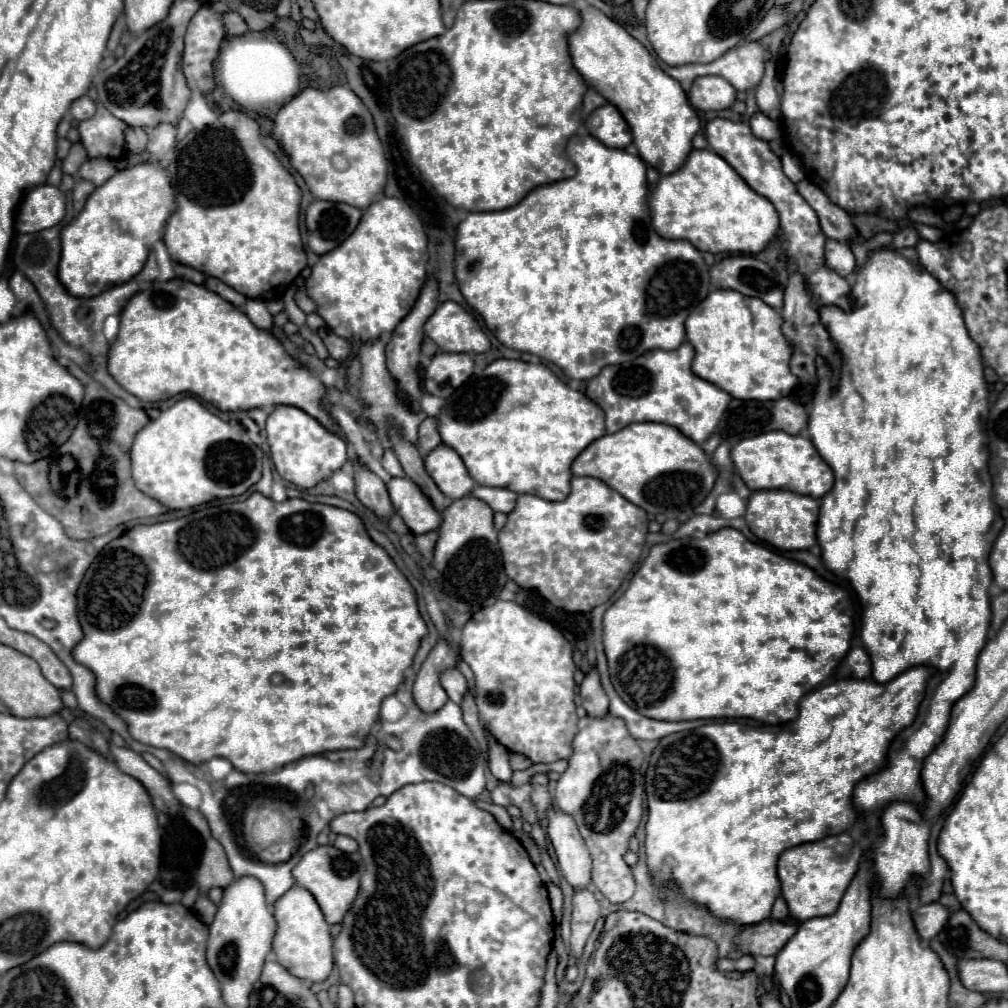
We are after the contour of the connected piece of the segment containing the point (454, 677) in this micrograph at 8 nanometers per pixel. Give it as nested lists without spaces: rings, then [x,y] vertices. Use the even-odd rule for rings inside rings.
[[[448,668],[448,670],[442,670],[440,674],[440,684],[442,688],[446,690],[448,698],[456,704],[462,702],[462,696],[466,692],[466,678],[460,674],[458,668]]]

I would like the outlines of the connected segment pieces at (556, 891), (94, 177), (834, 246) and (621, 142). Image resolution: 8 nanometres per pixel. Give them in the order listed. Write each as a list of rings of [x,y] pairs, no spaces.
[[[548,884],[548,894],[550,894],[550,904],[552,904],[552,912],[554,912],[554,920],[560,922],[562,920],[562,890],[554,884]]]
[[[86,160],[82,164],[82,168],[78,170],[78,174],[84,178],[84,180],[90,180],[92,184],[96,186],[102,186],[112,174],[114,174],[114,164],[110,160]]]
[[[828,240],[826,242],[826,266],[836,270],[844,278],[850,278],[856,272],[856,258],[850,250],[850,244]]]
[[[612,104],[596,108],[586,118],[584,124],[596,140],[600,140],[610,148],[626,148],[628,144],[632,144],[632,134],[628,130],[628,124]]]

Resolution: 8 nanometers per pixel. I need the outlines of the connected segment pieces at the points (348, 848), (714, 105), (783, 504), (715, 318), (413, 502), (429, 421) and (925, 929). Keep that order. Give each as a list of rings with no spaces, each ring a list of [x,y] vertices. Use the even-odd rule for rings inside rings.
[[[338,836],[336,842],[334,842],[334,846],[336,846],[338,850],[342,850],[342,852],[356,852],[356,850],[358,850],[356,840],[350,838],[350,836]]]
[[[702,76],[696,78],[690,92],[688,104],[696,110],[724,110],[730,108],[736,100],[736,90],[730,82],[720,76]]]
[[[756,490],[746,508],[746,524],[752,534],[778,550],[810,550],[816,544],[818,500],[788,490]]]
[[[714,290],[696,306],[696,310],[686,318],[686,340],[694,346],[694,362],[692,372],[706,382],[720,386],[732,398],[740,400],[778,400],[790,396],[792,390],[798,386],[798,378],[790,372],[790,356],[792,348],[786,342],[780,326],[782,316],[772,310],[768,304],[760,302],[760,298],[748,298],[734,290]]]
[[[392,478],[386,488],[394,510],[414,534],[424,534],[440,526],[440,512],[410,478]]]
[[[428,416],[428,418],[420,424],[416,448],[418,448],[418,452],[420,452],[422,456],[426,456],[426,454],[432,452],[440,442],[442,442],[442,440],[440,440],[440,434],[438,434],[438,422],[436,422],[436,418]]]
[[[940,902],[920,904],[920,906],[912,912],[916,930],[920,932],[920,938],[922,938],[922,940],[930,940],[930,938],[934,938],[934,936],[946,926],[948,916],[950,916],[948,908],[942,906]]]

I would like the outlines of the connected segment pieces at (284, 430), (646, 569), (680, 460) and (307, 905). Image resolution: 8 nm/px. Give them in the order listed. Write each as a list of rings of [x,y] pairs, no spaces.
[[[276,406],[266,420],[266,432],[278,474],[300,488],[312,488],[328,480],[348,460],[346,442],[296,406]]]
[[[722,528],[704,538],[682,538],[654,544],[642,566],[634,572],[628,590],[606,610],[604,624],[604,652],[608,658],[608,672],[614,690],[620,698],[638,710],[640,714],[654,720],[712,720],[712,718],[752,718],[762,724],[786,724],[798,716],[798,702],[804,694],[814,690],[820,682],[828,680],[838,664],[844,660],[854,634],[854,598],[836,584],[822,580],[812,568],[788,560],[770,548],[750,542],[740,530]]]
[[[636,422],[592,442],[570,466],[574,476],[592,476],[648,514],[696,508],[712,490],[716,468],[704,450],[668,424]]]
[[[300,886],[290,888],[284,896],[274,902],[276,934],[272,950],[278,962],[296,978],[308,982],[324,982],[332,972],[332,938],[330,924],[324,920],[324,914],[312,894]]]

